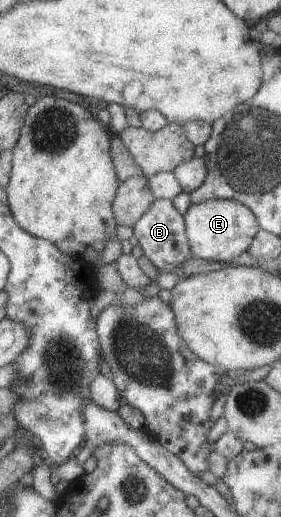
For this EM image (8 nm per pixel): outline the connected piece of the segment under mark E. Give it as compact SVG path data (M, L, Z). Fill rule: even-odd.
M209 199L191 203L183 218L192 256L206 261L229 262L250 247L251 239L260 229L249 208L231 199Z

